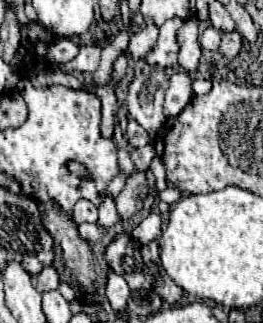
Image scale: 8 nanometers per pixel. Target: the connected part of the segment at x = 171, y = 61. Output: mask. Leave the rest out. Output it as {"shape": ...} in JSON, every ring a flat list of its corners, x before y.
{"shape":[[182,18,166,20,160,26,160,38,156,48,146,56,146,62,150,66,162,66,162,68,178,68,178,32,182,28]]}

